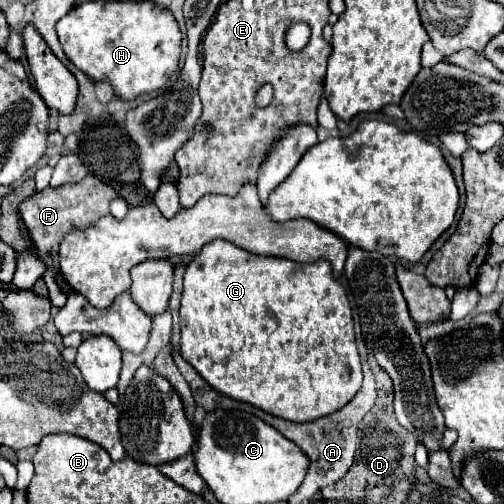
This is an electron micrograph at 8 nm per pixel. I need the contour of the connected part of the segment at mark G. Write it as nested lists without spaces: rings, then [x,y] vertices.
[[[215,240],[211,244],[205,244],[205,248],[189,262],[185,276],[183,276],[183,296],[181,296],[181,356],[203,376],[203,380],[215,388],[217,392],[249,402],[273,416],[279,416],[283,420],[291,422],[309,422],[321,416],[327,416],[331,412],[341,410],[361,388],[363,372],[361,372],[361,362],[355,346],[355,336],[353,336],[353,318],[351,318],[351,308],[347,300],[345,288],[333,278],[331,264],[327,260],[317,260],[311,264],[299,264],[287,258],[275,258],[275,256],[257,256],[251,252],[245,252],[243,248],[225,242],[225,240]]]

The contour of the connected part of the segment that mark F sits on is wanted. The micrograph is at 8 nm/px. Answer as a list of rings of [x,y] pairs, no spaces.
[[[89,174],[77,184],[63,184],[59,188],[45,188],[41,192],[35,192],[33,196],[25,198],[19,204],[19,212],[21,212],[21,218],[27,226],[27,230],[29,230],[31,240],[33,240],[39,256],[43,256],[43,262],[51,268],[49,276],[53,276],[53,272],[55,272],[55,264],[53,264],[51,254],[57,252],[59,242],[73,228],[89,228],[99,220],[99,216],[107,216],[109,204],[115,198],[117,198],[117,192],[113,186],[109,186]]]

